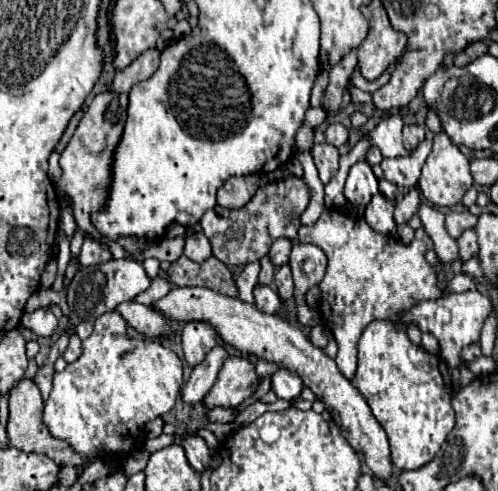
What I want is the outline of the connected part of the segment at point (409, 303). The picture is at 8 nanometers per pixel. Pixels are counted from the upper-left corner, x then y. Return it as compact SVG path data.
M328 207L314 225L300 227L298 239L300 243L318 245L328 257L328 271L320 283L320 309L326 327L330 327L338 343L336 363L348 379L356 373L356 347L368 323L374 319L400 323L400 313L412 309L416 303L440 297L436 271L424 257L434 247L424 229L416 231L410 245L402 245L392 237L372 231L362 217L350 217Z

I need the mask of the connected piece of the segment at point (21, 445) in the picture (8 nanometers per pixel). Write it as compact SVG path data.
M20 379L16 387L10 389L10 417L8 417L8 441L20 451L32 451L32 453L42 453L54 459L58 465L82 465L88 467L90 461L84 459L80 453L76 453L66 441L52 437L48 427L42 421L42 411L44 411L44 401L40 397L40 389L34 383L34 379Z

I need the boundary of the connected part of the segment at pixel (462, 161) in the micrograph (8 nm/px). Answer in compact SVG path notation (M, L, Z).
M442 131L434 137L434 147L426 159L426 165L422 167L420 175L420 191L426 201L430 201L436 207L454 207L462 201L464 193L472 187L472 175L470 175L470 161L466 155L460 153L460 149L448 139L448 135Z

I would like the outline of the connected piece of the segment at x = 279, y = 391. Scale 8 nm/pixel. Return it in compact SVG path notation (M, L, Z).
M280 369L272 375L272 391L280 399L296 399L304 389L304 383L298 373L292 373L288 369Z

